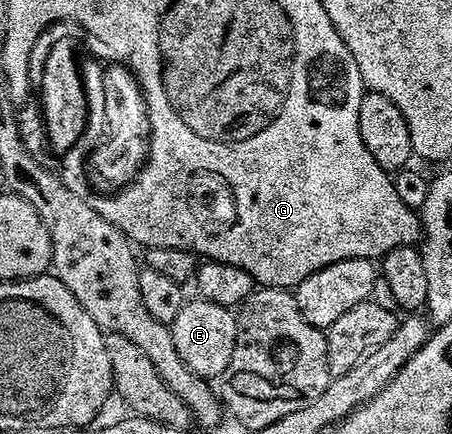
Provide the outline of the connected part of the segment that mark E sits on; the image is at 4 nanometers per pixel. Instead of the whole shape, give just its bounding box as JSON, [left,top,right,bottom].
[169,299,239,379]

